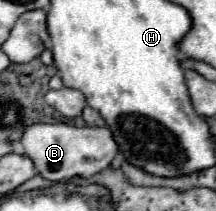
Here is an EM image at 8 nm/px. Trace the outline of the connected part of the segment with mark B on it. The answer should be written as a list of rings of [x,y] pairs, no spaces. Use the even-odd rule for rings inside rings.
[[[66,123],[28,125],[24,127],[18,145],[20,145],[20,153],[34,161],[36,173],[52,183],[70,181],[74,177],[84,177],[84,179],[92,177],[104,171],[114,159],[114,155],[118,153],[116,141],[112,139],[108,127],[74,127]]]

